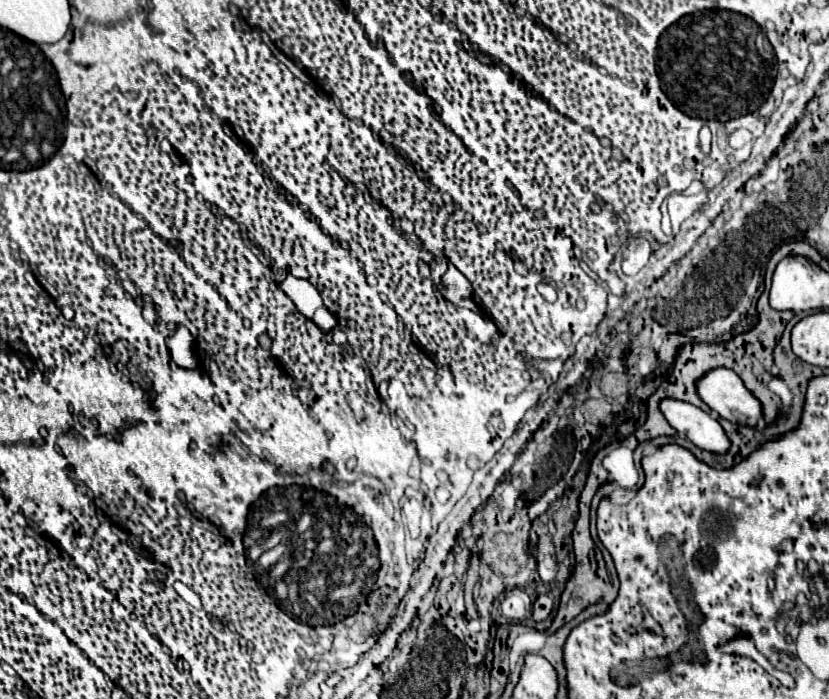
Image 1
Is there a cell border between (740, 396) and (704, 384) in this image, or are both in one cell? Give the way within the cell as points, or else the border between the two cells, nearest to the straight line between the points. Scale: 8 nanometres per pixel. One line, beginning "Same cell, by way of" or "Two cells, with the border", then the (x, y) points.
Same cell, by way of (722, 387)

